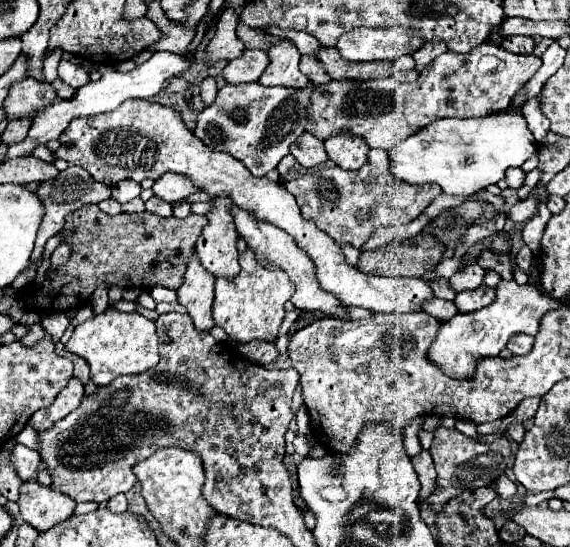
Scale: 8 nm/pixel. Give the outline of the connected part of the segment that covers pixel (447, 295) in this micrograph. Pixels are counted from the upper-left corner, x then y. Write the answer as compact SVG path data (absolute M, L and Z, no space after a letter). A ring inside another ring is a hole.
M446 279L434 281L434 283L430 283L430 287L432 287L432 291L434 291L434 295L436 295L436 297L448 299L448 301L454 301L454 297L456 297L456 291L448 285L448 281L446 281Z

